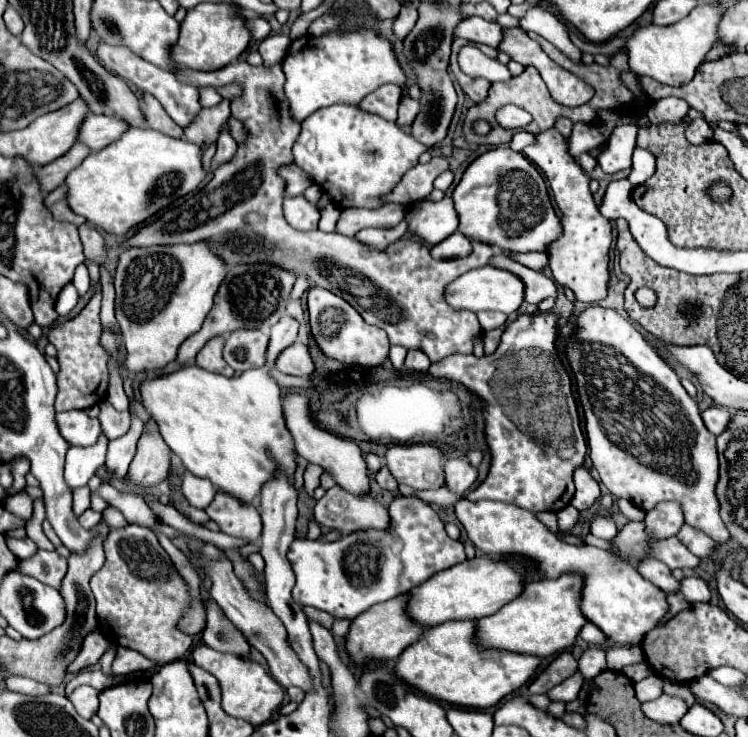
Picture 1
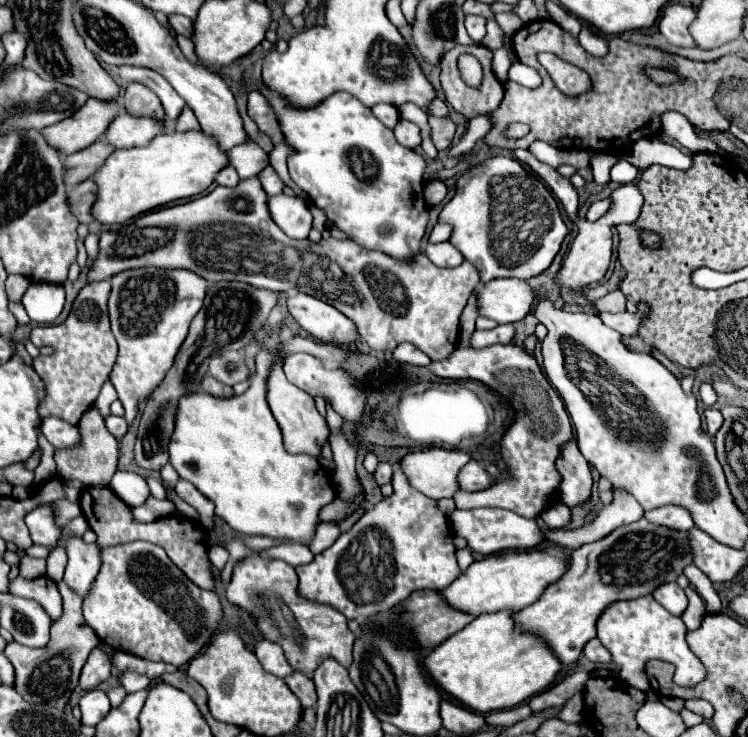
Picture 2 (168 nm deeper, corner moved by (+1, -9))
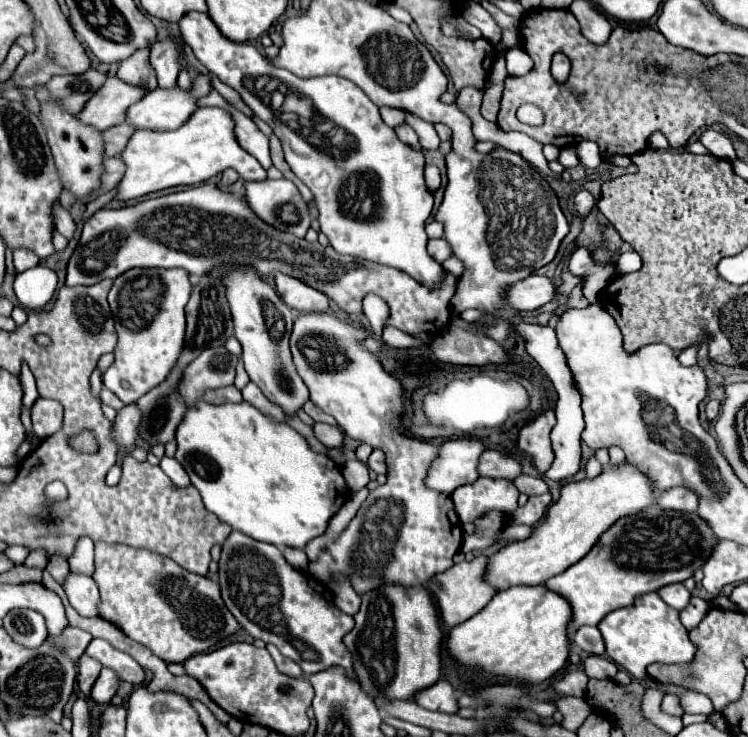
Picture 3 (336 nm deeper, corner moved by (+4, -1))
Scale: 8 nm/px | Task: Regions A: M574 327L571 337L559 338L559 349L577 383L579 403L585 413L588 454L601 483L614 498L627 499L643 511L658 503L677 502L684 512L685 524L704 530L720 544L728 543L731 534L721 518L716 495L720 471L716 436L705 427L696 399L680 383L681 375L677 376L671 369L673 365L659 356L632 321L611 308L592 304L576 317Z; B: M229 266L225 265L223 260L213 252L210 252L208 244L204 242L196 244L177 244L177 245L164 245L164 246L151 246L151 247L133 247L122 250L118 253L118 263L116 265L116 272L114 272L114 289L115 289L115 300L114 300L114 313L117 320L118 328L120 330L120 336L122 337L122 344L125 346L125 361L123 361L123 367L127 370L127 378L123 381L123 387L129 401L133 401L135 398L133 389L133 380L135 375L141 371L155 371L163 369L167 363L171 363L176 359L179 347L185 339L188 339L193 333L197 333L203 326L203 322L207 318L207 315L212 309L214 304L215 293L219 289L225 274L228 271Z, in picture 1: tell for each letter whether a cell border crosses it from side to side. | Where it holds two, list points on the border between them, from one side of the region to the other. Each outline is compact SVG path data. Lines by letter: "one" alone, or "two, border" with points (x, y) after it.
A: one
B: one

